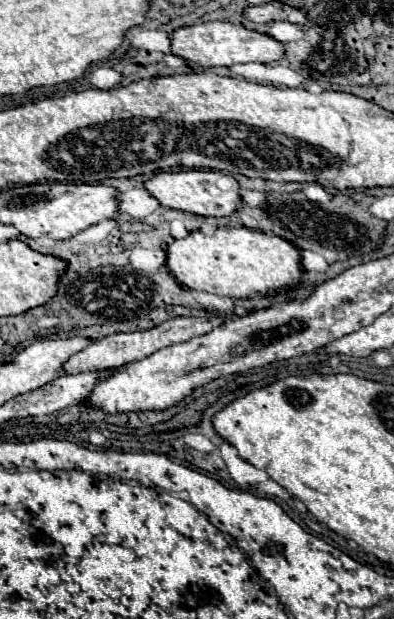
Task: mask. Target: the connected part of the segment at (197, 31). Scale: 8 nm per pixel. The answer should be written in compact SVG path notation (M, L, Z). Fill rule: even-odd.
M203 22L203 24L193 24L187 28L179 28L173 32L173 44L171 50L173 54L197 62L203 68L211 66L231 66L231 64L245 64L245 62L275 62L285 58L285 46L257 30L247 30L245 26L235 26L231 22Z

